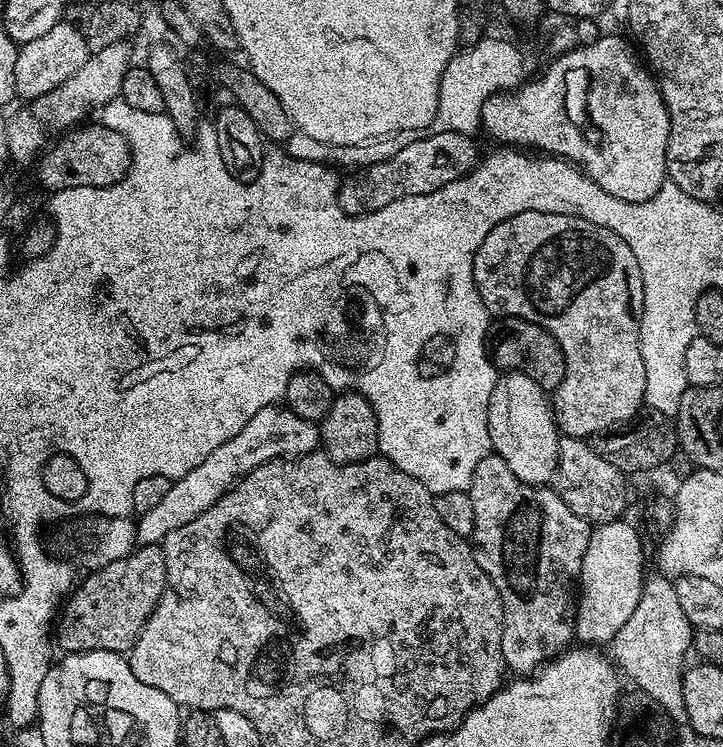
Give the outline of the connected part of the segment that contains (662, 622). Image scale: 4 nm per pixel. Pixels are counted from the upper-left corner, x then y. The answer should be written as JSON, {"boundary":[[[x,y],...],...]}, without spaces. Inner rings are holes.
{"boundary":[[[663,574],[655,575],[645,579],[644,593],[638,598],[634,614],[630,614],[626,626],[614,634],[610,659],[623,675],[625,672],[636,683],[633,685],[639,691],[649,692],[659,702],[673,725],[684,726],[688,722],[684,709],[684,659],[690,656],[694,629],[678,603],[675,583]]]}

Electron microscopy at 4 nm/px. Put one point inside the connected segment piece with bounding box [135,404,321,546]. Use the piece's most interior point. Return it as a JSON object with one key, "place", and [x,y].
{"place":[275,433]}

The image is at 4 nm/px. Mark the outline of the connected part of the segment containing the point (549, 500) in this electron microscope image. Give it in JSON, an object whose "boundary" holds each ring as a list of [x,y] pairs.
{"boundary":[[[495,454],[478,462],[467,493],[474,505],[472,552],[478,566],[494,582],[504,607],[504,667],[517,677],[527,678],[573,643],[578,581],[592,528],[555,490],[514,478],[514,470]]]}

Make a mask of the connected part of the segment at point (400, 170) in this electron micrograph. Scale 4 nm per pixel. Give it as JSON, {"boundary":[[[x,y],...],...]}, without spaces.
{"boundary":[[[436,130],[431,134],[421,135],[419,140],[410,142],[410,146],[398,150],[398,154],[385,155],[382,162],[345,175],[348,177],[345,180],[343,177],[336,189],[336,197],[342,210],[348,216],[364,216],[407,196],[421,196],[434,190],[442,190],[442,186],[467,176],[477,167],[476,144],[472,139],[471,135],[462,132]]]}

